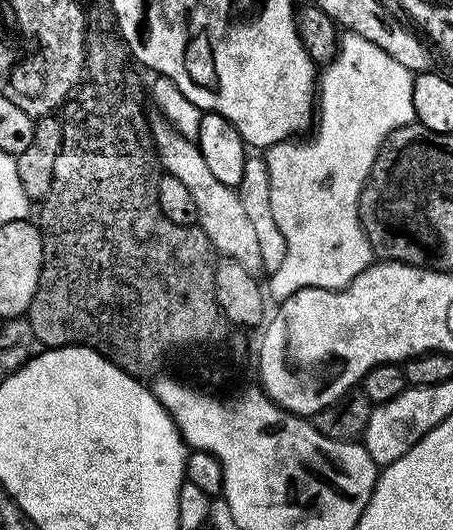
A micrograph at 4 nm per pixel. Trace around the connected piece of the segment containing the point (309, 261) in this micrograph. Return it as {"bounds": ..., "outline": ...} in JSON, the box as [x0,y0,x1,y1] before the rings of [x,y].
{"bounds":[265,32,415,302],"outline":[[[347,32],[340,39],[339,51],[335,54],[335,59],[322,69],[321,75],[317,80],[317,123],[314,125],[315,137],[312,140],[303,140],[307,138],[292,138],[283,140],[279,144],[274,144],[272,148],[266,149],[265,159],[269,166],[269,198],[273,202],[273,219],[277,221],[277,226],[281,229],[281,234],[285,234],[285,262],[281,262],[281,270],[270,273],[271,288],[269,284],[269,296],[275,299],[275,302],[282,302],[289,299],[291,295],[302,288],[343,288],[357,274],[361,274],[373,262],[373,253],[371,244],[367,241],[367,236],[363,233],[363,223],[359,220],[359,195],[363,192],[363,187],[367,184],[367,179],[371,173],[373,162],[385,142],[385,138],[401,126],[412,123],[415,120],[415,111],[413,110],[413,74],[401,66],[401,62],[389,58],[381,46],[373,46],[373,42],[365,42],[357,34]]]}

